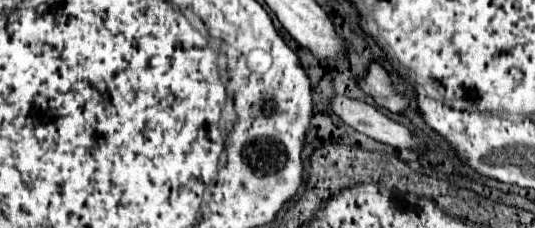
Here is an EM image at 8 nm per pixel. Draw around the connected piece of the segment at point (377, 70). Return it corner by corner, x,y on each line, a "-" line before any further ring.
370,62
368,70
366,70
366,76
358,82
358,86
368,96
372,96
372,100
378,106
388,108
390,112
402,112
406,108
406,102
408,100
404,96
398,96
396,94
396,90
392,88
392,82
390,82
388,72
378,62

